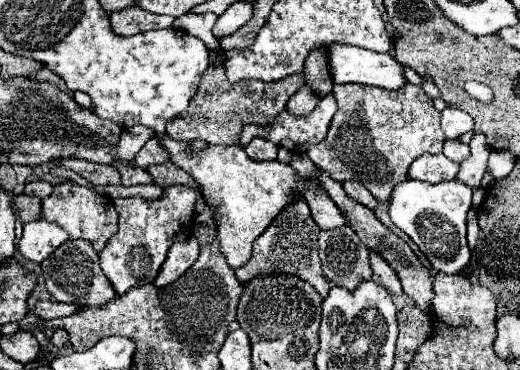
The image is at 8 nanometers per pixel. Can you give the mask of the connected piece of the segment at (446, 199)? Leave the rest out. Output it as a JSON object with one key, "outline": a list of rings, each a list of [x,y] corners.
{"outline":[[[406,180],[398,184],[390,200],[390,220],[416,242],[426,254],[432,268],[444,274],[460,274],[470,262],[470,248],[466,244],[466,212],[472,204],[472,188],[460,180],[442,184],[428,184],[420,180]]]}

